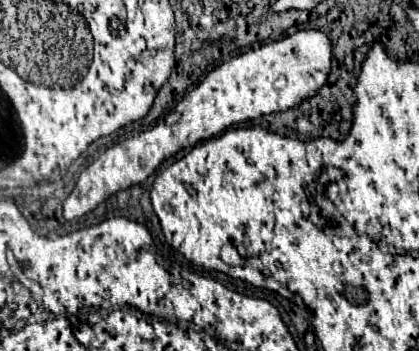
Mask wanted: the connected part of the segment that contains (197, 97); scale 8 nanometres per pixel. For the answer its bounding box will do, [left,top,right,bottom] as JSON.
[64,31,330,219]

